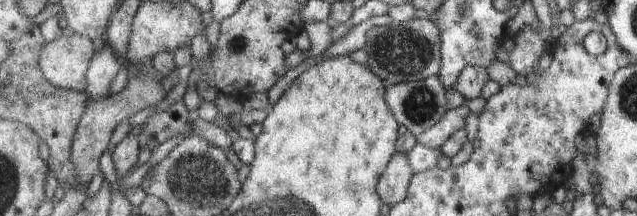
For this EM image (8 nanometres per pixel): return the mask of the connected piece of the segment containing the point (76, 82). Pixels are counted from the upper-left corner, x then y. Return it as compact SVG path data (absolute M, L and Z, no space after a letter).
M66 31L56 41L47 43L41 53L41 68L56 87L80 93L89 91L88 74L95 53L92 40L91 37Z

